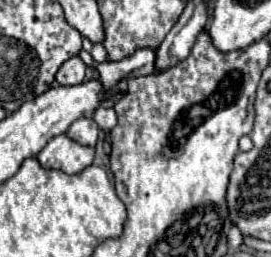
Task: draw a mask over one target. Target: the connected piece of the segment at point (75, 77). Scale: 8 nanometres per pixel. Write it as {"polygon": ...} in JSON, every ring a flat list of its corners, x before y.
{"polygon":[[73,56,61,64,61,68,57,72,57,82,63,86,81,84,85,80,85,70,87,70,87,66,83,64,83,60,79,56]]}

